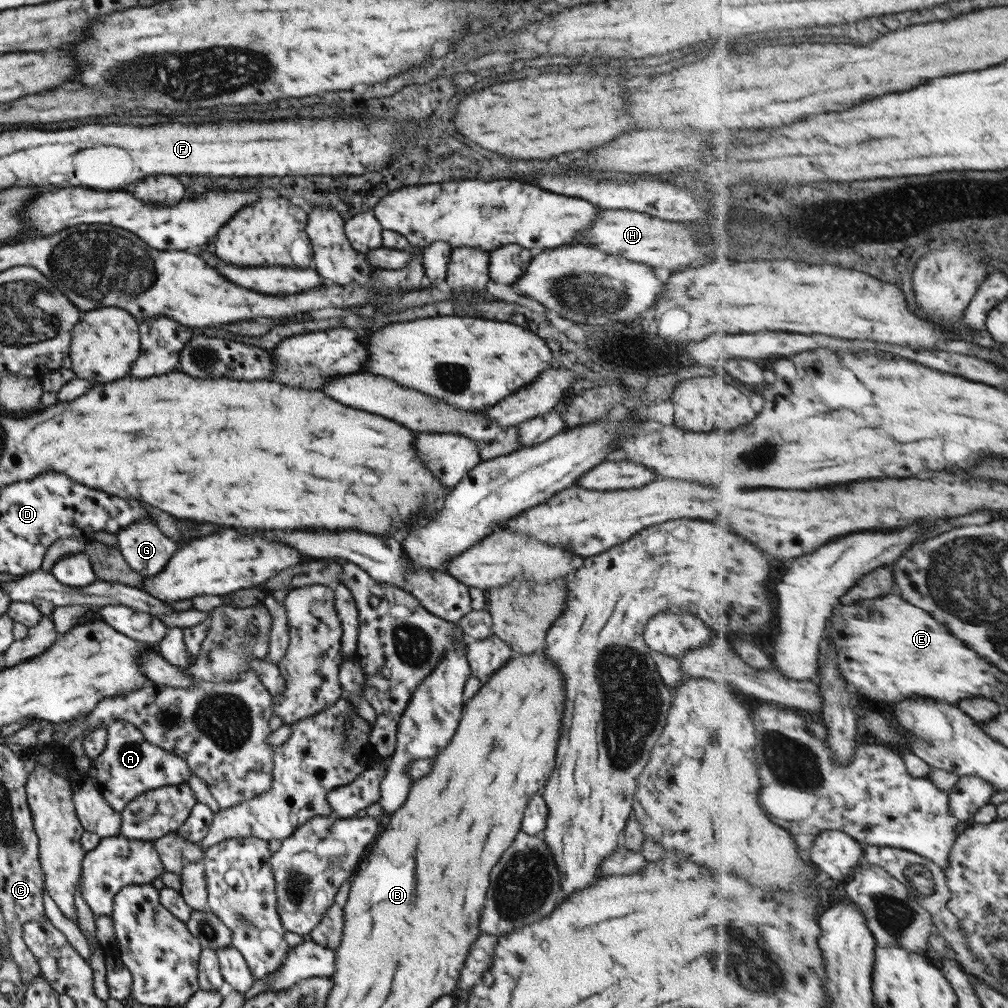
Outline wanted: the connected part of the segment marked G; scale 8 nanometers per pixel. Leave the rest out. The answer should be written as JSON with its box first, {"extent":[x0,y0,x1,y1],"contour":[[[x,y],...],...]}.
{"extent":[115,518,193,577],"contour":[[[151,518],[133,523],[115,535],[115,548],[129,568],[142,577],[160,573],[173,552],[193,539],[188,534],[181,534],[180,541],[171,541],[157,529]]]}

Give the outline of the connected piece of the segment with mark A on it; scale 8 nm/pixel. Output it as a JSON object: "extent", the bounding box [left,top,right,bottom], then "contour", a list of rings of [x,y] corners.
{"extent":[87,721,190,812],"contour":[[[117,721],[106,728],[104,751],[90,761],[87,778],[102,794],[105,802],[115,811],[121,812],[125,805],[138,794],[167,785],[186,783],[190,770],[183,759],[147,742],[130,722]]]}

